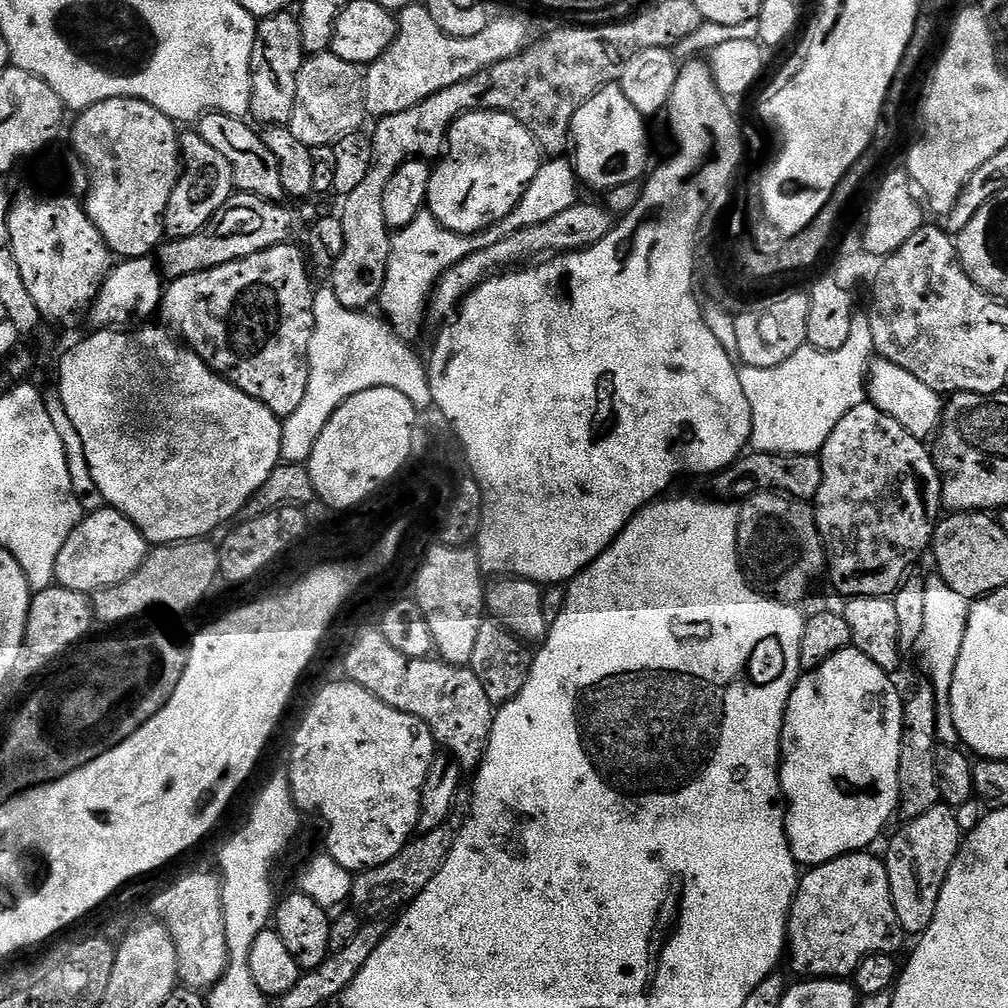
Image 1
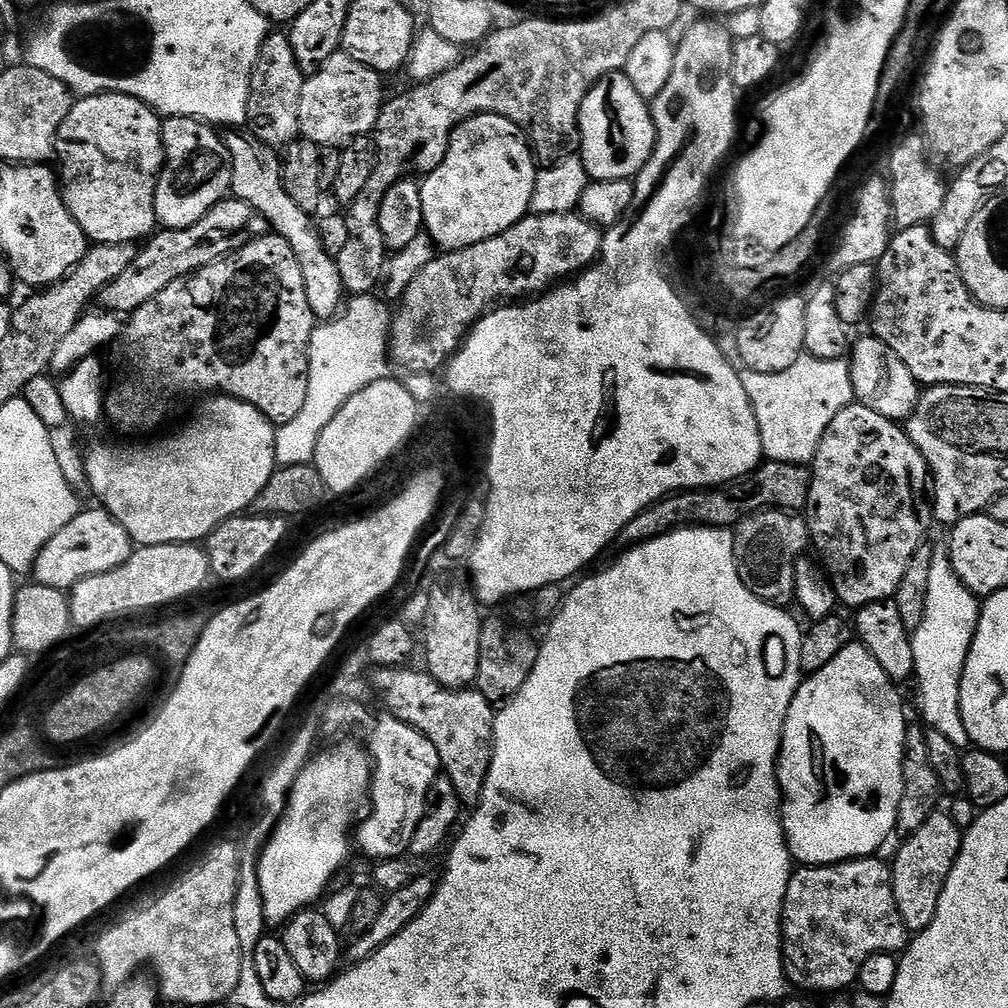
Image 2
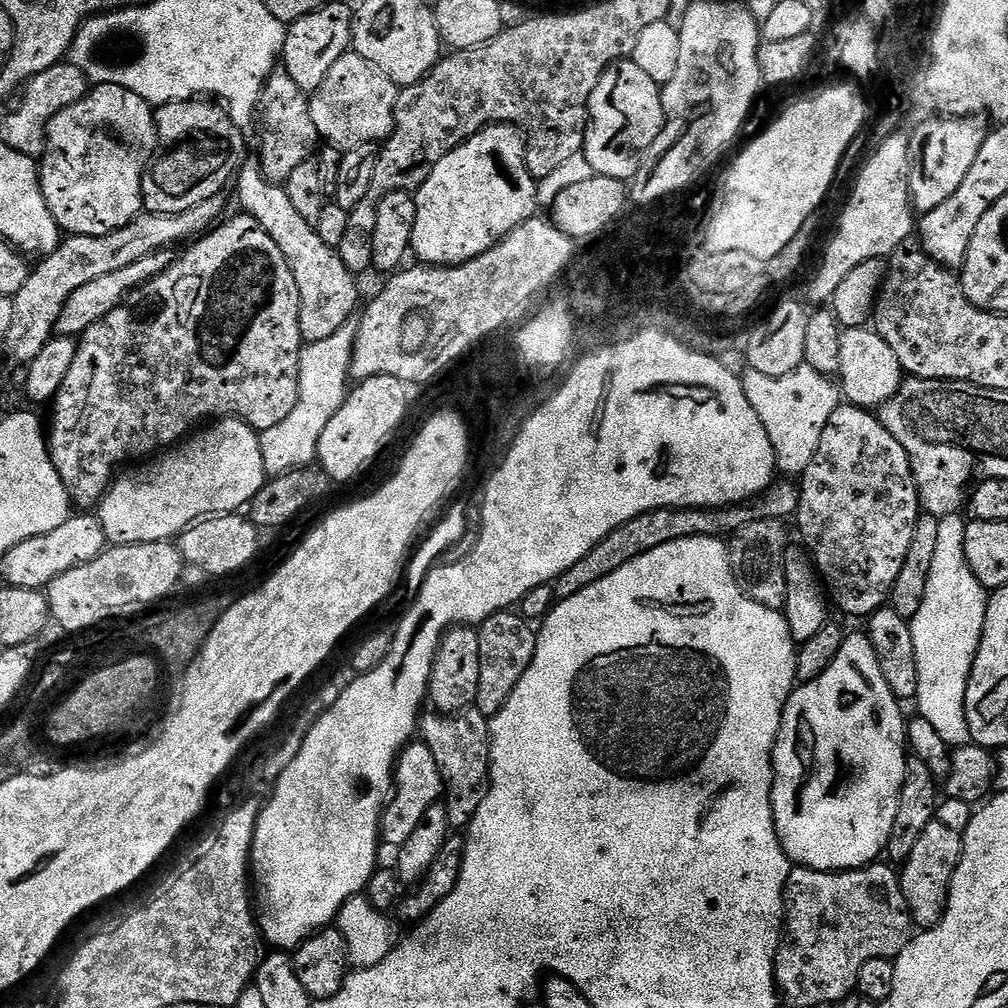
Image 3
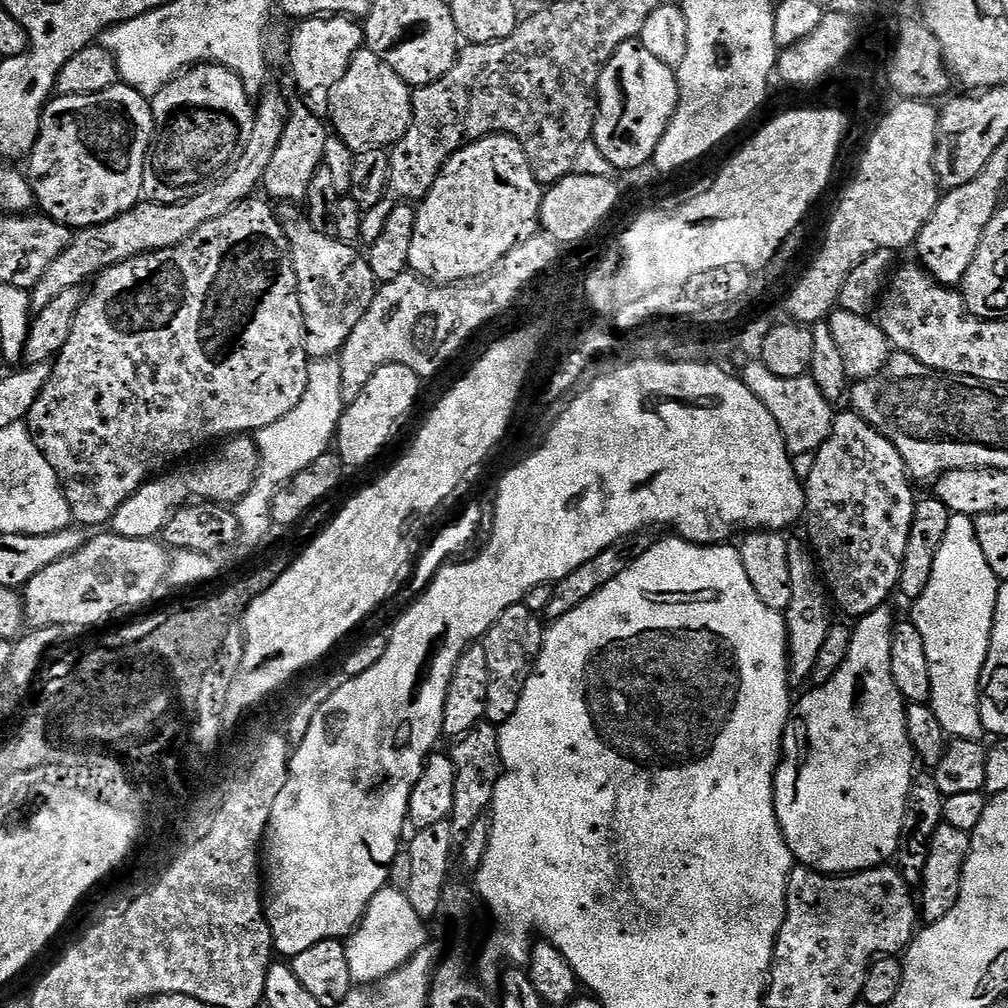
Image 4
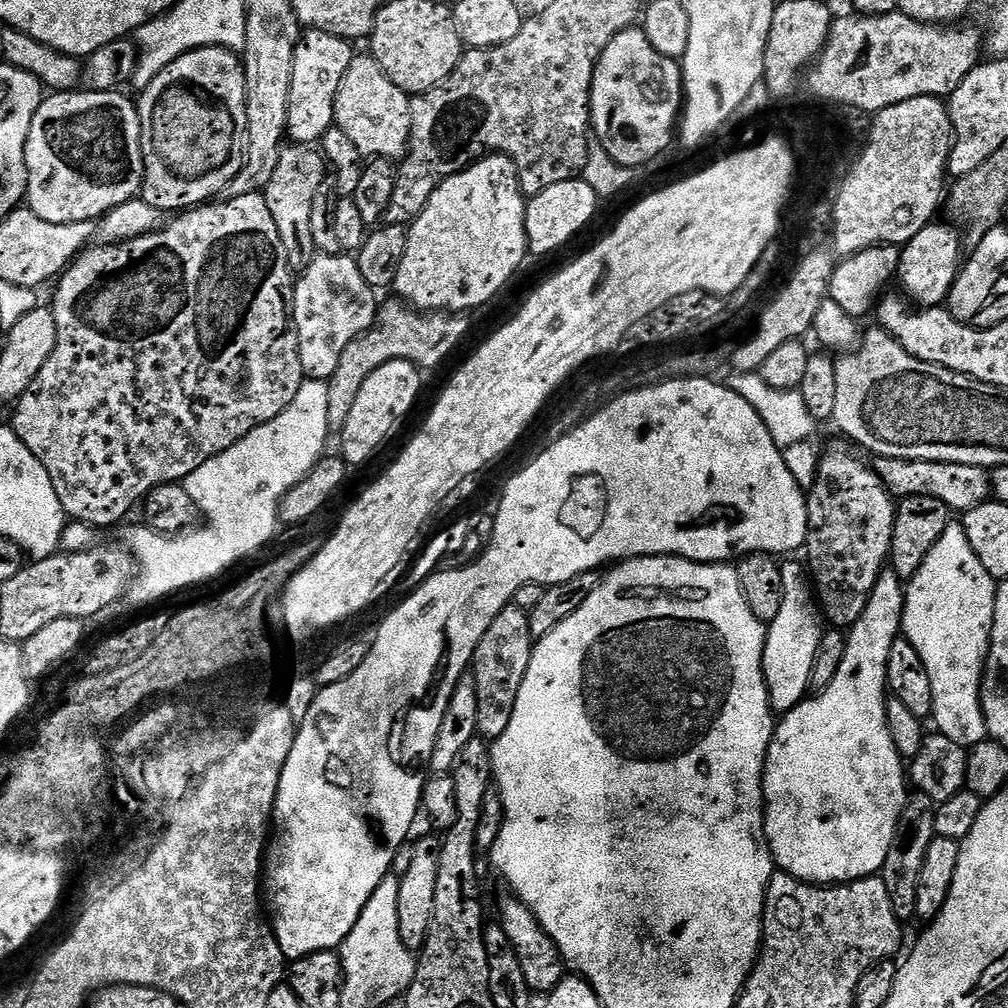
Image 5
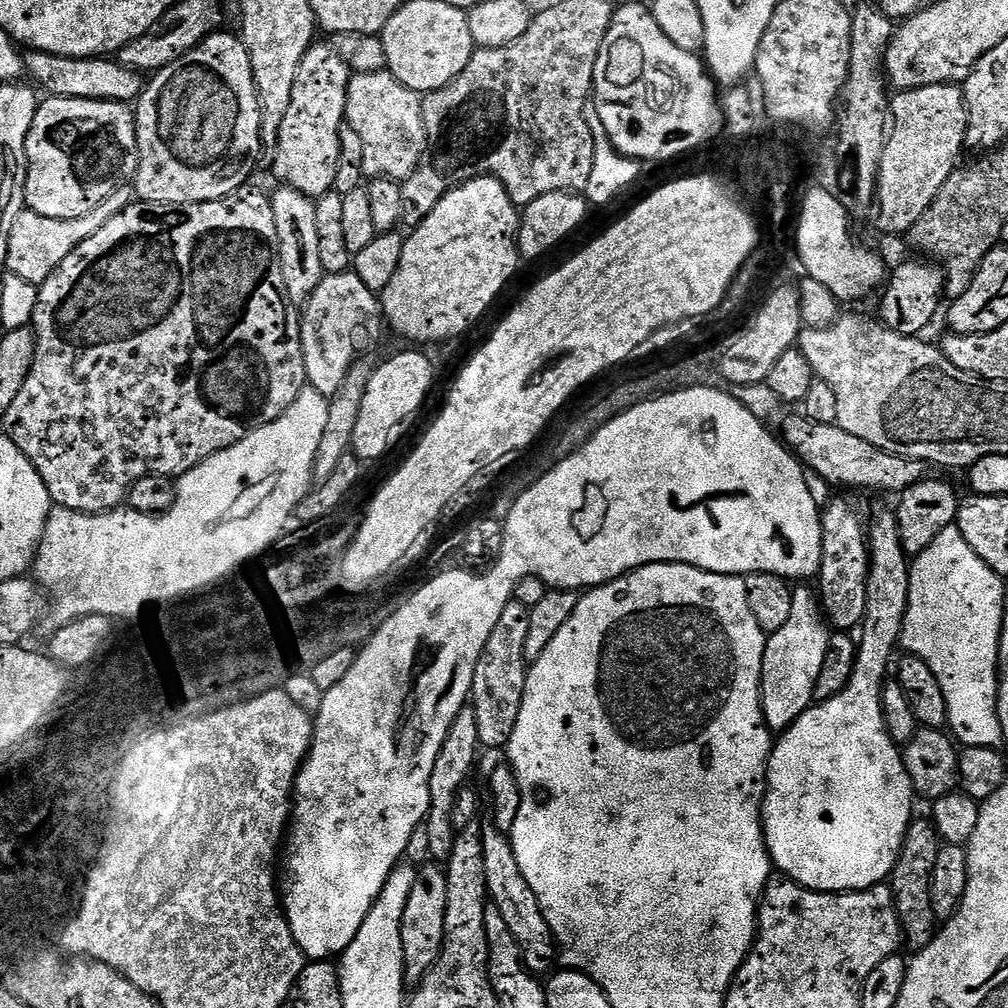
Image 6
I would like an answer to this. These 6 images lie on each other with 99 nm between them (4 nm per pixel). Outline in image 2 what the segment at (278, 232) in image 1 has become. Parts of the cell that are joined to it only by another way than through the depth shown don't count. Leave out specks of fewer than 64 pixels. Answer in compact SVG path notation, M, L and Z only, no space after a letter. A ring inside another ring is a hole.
M225 198L214 205L201 220L194 222L194 226L166 228L157 231L137 251L134 262L130 262L130 266L126 266L126 270L122 270L122 274L118 274L118 278L114 278L110 283L105 284L98 297L99 307L106 312L131 314L134 309L141 308L143 304L150 302L150 298L154 298L154 294L162 294L162 290L166 290L166 286L170 286L170 282L174 282L183 276L189 276L192 272L197 272L202 266L206 266L223 256L228 256L229 253L241 248L243 244L247 244L249 240L263 236L268 231L268 223L249 204L235 198Z

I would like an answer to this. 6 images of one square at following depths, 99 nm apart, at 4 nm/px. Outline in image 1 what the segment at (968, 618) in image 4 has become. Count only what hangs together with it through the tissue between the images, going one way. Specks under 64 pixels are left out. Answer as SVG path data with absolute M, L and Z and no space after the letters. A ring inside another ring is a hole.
M932 574L932 577L929 575L924 585L926 586L926 622L922 625L918 653L920 652L920 660L928 671L927 679L936 689L936 705L938 706L936 735L939 743L956 746L960 744L960 735L954 726L950 690L954 682L954 666L958 666L958 654L962 654L962 638L966 636L970 602L962 598L962 594L950 590L950 586L946 586L946 582L939 574Z

